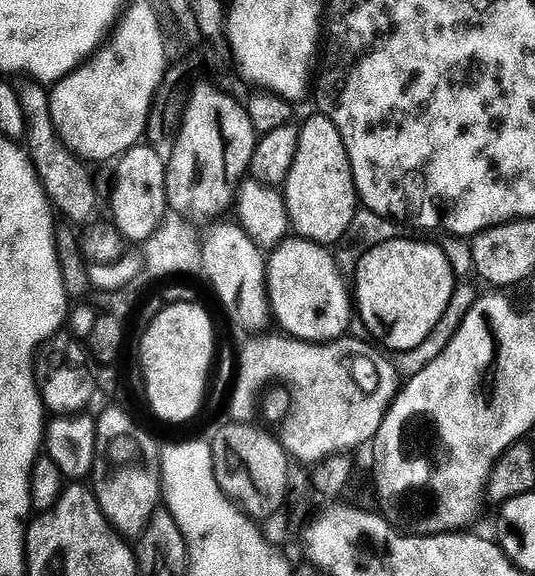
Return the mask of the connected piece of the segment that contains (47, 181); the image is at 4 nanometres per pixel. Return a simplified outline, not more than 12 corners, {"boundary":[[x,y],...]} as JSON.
{"boundary":[[17,91],[25,153],[51,207],[82,226],[98,206],[47,91]]}

